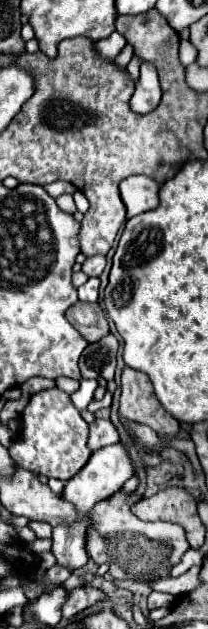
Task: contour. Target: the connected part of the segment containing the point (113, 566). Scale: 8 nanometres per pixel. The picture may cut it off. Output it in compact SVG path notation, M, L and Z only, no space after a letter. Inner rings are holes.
M117 491L115 495L95 503L87 517L85 549L95 565L109 565L113 579L121 581L145 581L155 583L167 579L173 565L177 565L183 553L189 549L185 529L177 523L145 523L131 513L131 505L141 497L135 493Z

